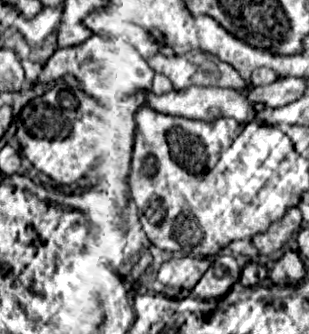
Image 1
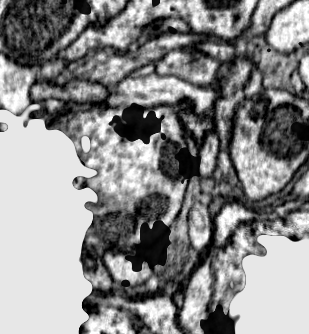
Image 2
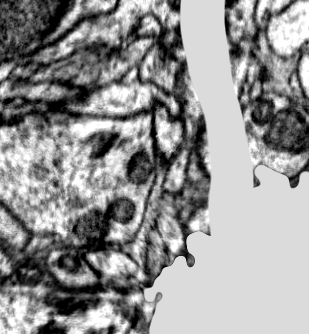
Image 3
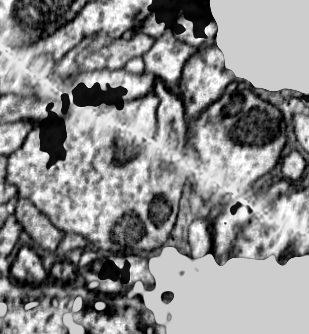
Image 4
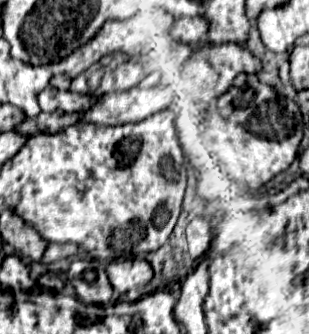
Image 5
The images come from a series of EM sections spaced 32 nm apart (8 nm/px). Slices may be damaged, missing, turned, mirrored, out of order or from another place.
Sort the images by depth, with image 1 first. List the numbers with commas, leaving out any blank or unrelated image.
1, 4, 5, 3, 2

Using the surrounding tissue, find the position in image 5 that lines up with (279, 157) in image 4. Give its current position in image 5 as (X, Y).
(294, 153)

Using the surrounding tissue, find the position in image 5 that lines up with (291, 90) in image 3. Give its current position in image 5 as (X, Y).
(282, 78)

